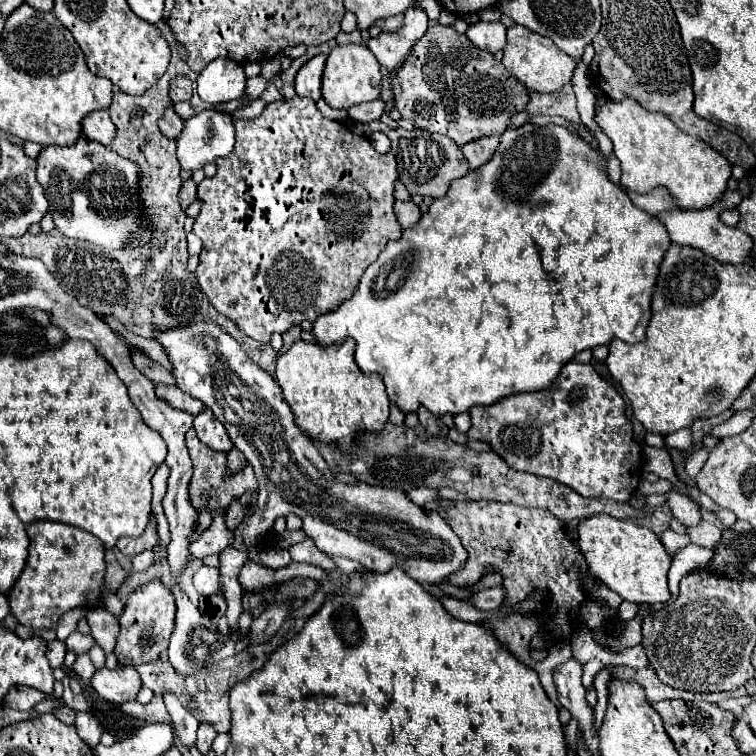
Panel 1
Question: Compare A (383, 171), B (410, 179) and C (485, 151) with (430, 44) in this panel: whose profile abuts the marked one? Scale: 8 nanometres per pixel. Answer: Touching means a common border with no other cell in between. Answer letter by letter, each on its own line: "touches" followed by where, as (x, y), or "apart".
A: apart
B: touches (439, 134)
C: touches (480, 137)

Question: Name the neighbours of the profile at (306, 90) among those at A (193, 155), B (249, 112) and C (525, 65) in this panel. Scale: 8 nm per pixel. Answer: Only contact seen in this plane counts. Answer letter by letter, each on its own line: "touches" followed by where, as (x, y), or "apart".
A: apart
B: apart
C: apart

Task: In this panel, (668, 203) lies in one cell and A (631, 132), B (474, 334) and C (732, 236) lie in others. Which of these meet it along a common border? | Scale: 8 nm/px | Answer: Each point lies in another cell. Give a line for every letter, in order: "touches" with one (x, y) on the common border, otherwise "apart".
A: touches (655, 187)
B: touches (637, 205)
C: touches (670, 210)

